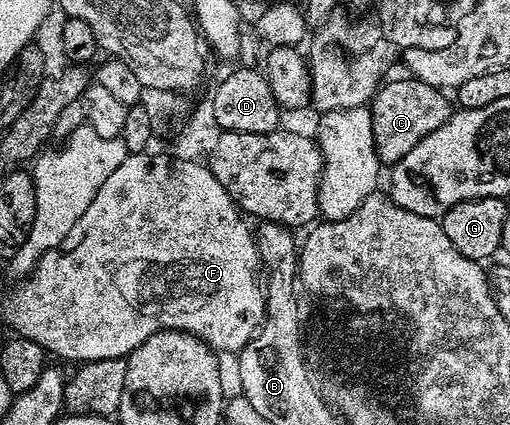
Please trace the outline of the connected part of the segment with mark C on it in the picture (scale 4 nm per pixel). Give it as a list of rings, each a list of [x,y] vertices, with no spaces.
[[[412,77],[385,80],[370,102],[374,143],[381,162],[388,167],[398,164],[406,151],[414,151],[430,131],[438,131],[438,127],[450,120],[454,112],[453,102],[449,94],[448,97],[444,94],[447,92],[443,88]]]

